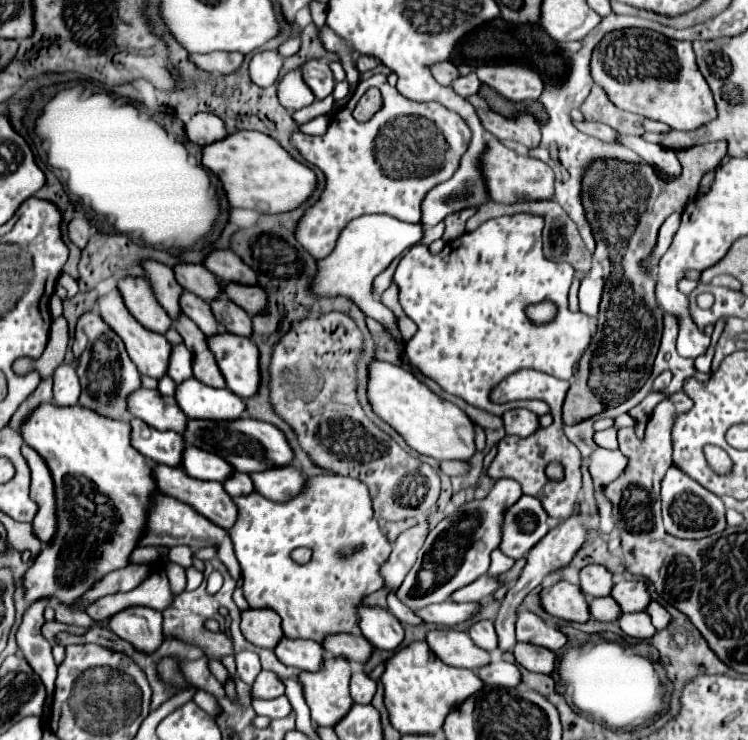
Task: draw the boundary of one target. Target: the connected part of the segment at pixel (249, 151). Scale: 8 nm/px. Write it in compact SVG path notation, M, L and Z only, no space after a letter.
M236 131L226 139L204 147L204 167L218 175L232 207L254 209L260 213L286 213L298 209L316 191L316 173L296 161L276 139L258 131Z

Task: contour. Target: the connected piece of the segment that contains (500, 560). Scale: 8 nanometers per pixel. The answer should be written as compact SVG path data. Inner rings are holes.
M494 549L494 551L492 551L492 565L490 565L490 573L492 573L494 577L498 577L498 575L504 573L504 571L508 571L512 565L514 565L514 559L506 557L500 549Z

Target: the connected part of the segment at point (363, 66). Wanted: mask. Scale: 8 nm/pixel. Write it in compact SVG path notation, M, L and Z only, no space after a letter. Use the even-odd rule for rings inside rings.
M360 55L358 61L356 61L356 67L358 67L360 73L370 71L370 69L374 69L374 67L378 67L378 65L380 65L380 59L376 59L376 57L372 57L372 55Z

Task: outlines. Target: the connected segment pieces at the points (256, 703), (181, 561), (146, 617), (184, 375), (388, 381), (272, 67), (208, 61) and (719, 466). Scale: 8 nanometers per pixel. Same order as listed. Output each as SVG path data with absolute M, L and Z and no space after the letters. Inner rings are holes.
M280 695L276 699L252 697L252 707L254 707L256 715L266 715L266 717L286 717L292 711L286 695Z
M176 547L172 553L174 553L174 563L178 563L180 567L188 569L192 565L192 551L188 547Z
M126 607L108 619L108 627L146 653L152 653L162 643L162 613L150 607Z
M174 345L174 347L172 347L170 377L172 377L178 385L194 377L194 373L192 373L192 355L190 355L190 351L188 351L184 345Z
M374 361L370 365L368 399L374 413L388 421L418 453L434 457L436 461L470 461L474 457L476 427L472 419L454 403L432 393L424 383L404 369L394 367L392 363Z
M258 51L250 61L250 79L260 87L268 87L276 83L280 69L282 57L278 51Z
M214 51L214 53L206 53L206 55L190 55L190 59L204 71L208 73L220 73L220 75L226 75L226 73L232 73L236 69L240 69L240 65L244 63L244 55L238 53L238 51Z
M706 445L704 447L704 455L708 465L718 473L718 475L728 475L732 471L732 459L728 457L728 453L720 447L714 445Z

